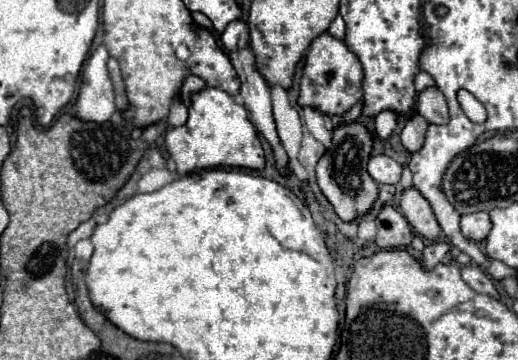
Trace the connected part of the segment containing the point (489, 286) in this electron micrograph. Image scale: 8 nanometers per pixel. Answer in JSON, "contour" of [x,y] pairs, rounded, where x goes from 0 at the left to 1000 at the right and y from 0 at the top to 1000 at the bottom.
{"contour":[[[896,739],[892,744],[892,778],[911,806],[919,806],[927,817],[938,817],[938,822],[950,822],[950,828],[965,828],[954,778],[942,761],[934,761],[927,744],[919,744],[919,739]]]}

